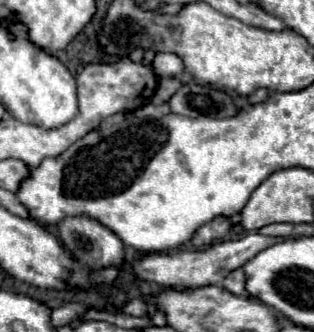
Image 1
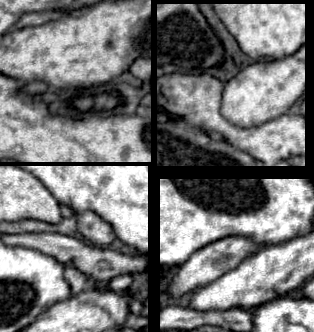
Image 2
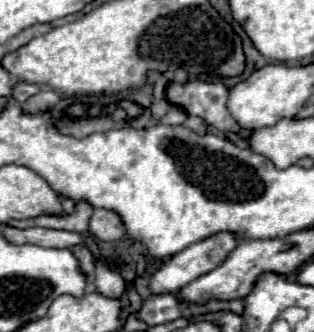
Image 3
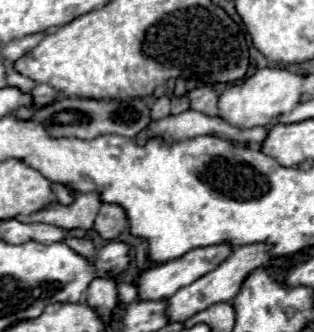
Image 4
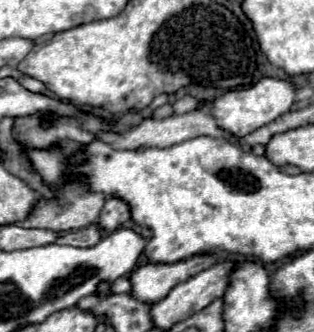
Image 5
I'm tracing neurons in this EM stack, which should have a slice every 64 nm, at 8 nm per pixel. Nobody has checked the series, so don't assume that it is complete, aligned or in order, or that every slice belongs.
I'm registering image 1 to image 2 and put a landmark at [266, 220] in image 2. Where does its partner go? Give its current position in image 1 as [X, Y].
[57, 209]

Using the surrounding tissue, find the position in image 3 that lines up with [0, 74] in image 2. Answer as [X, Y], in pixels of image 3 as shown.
[9, 79]

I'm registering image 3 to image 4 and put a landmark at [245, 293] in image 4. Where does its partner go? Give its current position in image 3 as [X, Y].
[246, 294]

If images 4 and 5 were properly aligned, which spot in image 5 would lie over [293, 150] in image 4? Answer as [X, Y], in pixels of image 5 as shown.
[287, 154]

